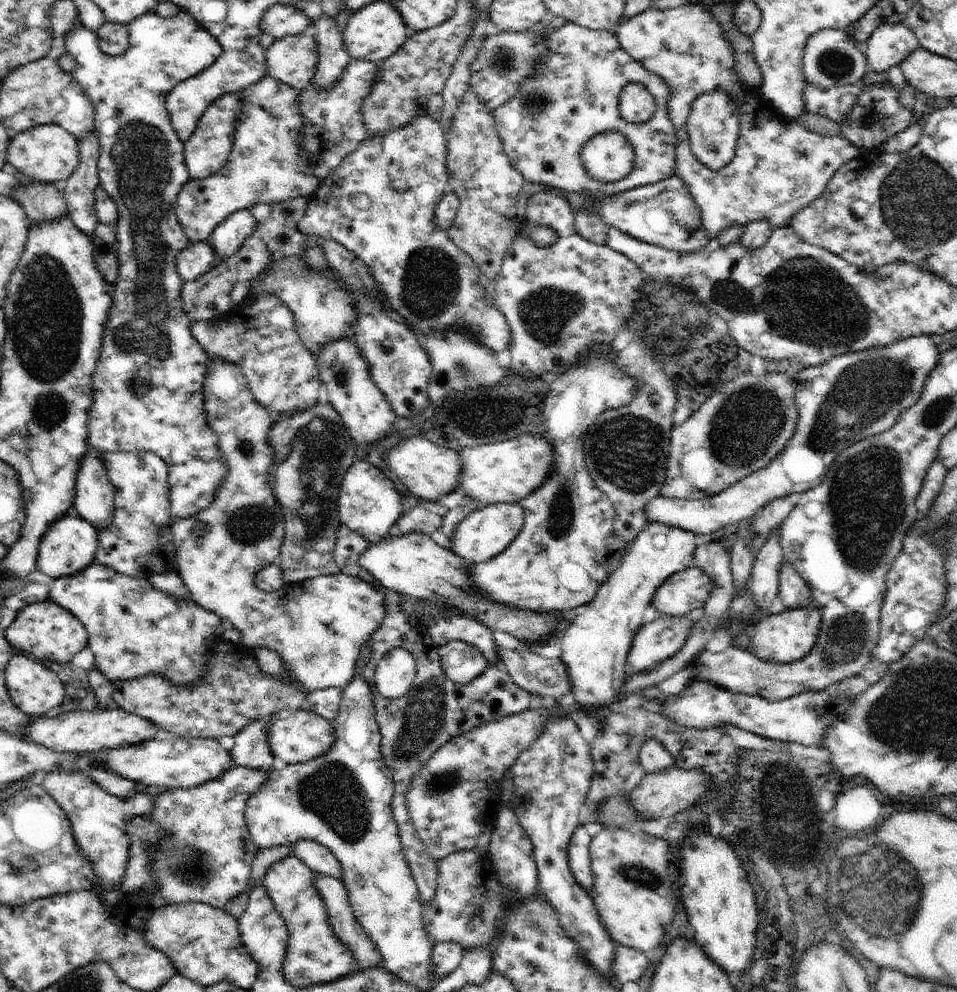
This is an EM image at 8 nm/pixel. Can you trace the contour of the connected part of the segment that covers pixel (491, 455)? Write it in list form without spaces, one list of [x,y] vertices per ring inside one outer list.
[[[531,433],[500,443],[464,447],[457,454],[461,459],[461,476],[455,490],[484,507],[493,503],[519,504],[547,481],[555,458],[552,446]]]

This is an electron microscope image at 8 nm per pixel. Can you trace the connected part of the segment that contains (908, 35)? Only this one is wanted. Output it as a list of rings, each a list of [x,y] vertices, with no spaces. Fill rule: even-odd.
[[[903,23],[878,26],[866,42],[868,70],[887,72],[900,65],[919,48],[916,36]]]

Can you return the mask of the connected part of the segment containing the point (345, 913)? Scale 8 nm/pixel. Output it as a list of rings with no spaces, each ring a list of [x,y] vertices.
[[[316,874],[313,884],[323,899],[332,931],[352,952],[358,962],[359,971],[381,966],[382,956],[353,916],[343,882],[339,879]]]

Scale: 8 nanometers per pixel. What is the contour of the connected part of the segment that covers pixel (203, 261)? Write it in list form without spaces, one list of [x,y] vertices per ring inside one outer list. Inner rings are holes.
[[[199,241],[191,243],[176,256],[176,273],[183,283],[194,281],[213,270],[220,261],[210,243]]]

